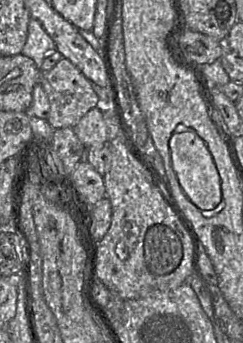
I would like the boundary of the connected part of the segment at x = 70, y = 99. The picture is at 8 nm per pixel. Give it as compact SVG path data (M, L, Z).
M62 58L51 70L41 71L40 80L50 103L47 120L54 129L74 127L81 118L97 106L99 96L92 82L67 58Z

